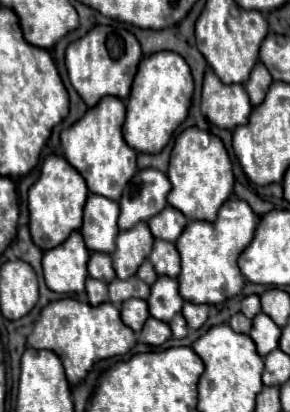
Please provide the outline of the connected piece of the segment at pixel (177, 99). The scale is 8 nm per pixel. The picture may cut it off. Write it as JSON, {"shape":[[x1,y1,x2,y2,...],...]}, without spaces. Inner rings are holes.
{"shape":[[158,51,144,57,132,83,132,93,126,103,126,121,122,127,124,139,138,153,158,153,170,141,174,129,186,119,190,109,194,83,190,67,182,55,174,51]]}

